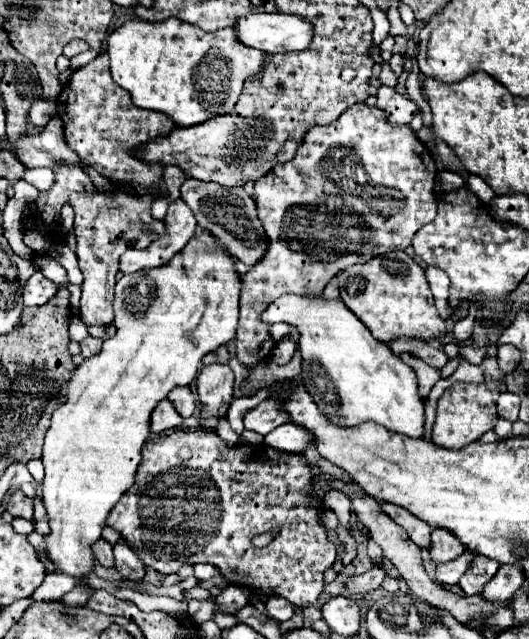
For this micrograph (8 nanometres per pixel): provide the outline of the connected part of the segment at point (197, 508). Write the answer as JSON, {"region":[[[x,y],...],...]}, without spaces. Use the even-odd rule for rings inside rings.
{"region":[[[200,429],[196,432],[182,432],[182,430],[176,430],[176,432],[170,432],[170,434],[164,434],[164,436],[150,436],[144,446],[142,446],[142,462],[136,470],[136,484],[132,486],[132,490],[128,490],[128,494],[124,494],[124,498],[120,498],[120,502],[110,510],[108,518],[106,518],[106,526],[112,526],[114,530],[120,532],[120,536],[130,544],[130,548],[136,552],[136,556],[150,568],[154,568],[156,572],[160,574],[172,574],[172,572],[178,572],[180,566],[184,564],[200,564],[200,562],[206,562],[206,564],[214,564],[220,574],[232,582],[232,584],[238,584],[238,586],[244,586],[252,592],[262,592],[266,596],[280,596],[280,598],[286,598],[290,604],[294,604],[296,608],[306,608],[310,604],[316,602],[318,594],[322,592],[324,588],[324,572],[334,564],[336,560],[336,548],[334,544],[328,540],[326,536],[326,530],[320,526],[320,500],[312,496],[312,490],[310,490],[310,484],[312,484],[312,474],[310,474],[310,466],[306,464],[306,458],[302,454],[284,454],[284,452],[278,452],[278,450],[272,450],[270,446],[252,446],[252,444],[240,444],[240,446],[226,446],[216,434],[200,434]],[[182,448],[188,448],[192,452],[190,460],[182,460],[180,458],[180,450]],[[274,526],[280,526],[280,534],[278,538],[274,538],[266,548],[256,548],[252,544],[252,538],[258,536],[258,534],[264,534],[268,530],[272,530]]]}

